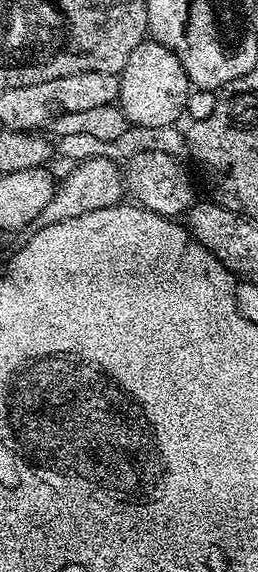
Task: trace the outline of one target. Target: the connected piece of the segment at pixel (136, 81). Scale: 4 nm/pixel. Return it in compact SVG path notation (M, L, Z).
M147 39L128 58L128 62L123 66L118 82L118 99L116 104L122 109L129 123L135 128L140 126L168 126L177 125L178 119L183 119L186 110L186 100L190 97L192 85L184 66L178 60L178 55L171 48L166 48L157 40Z

